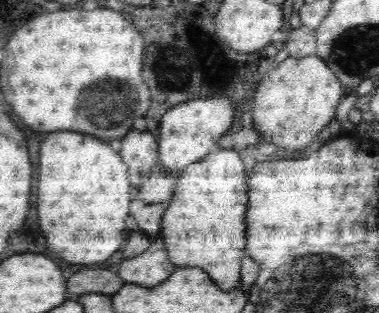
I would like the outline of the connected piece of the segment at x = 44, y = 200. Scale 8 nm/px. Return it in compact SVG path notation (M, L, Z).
M52 132L40 146L40 168L38 168L38 218L40 230L44 232L48 246L56 248L58 254L70 264L94 264L108 260L118 252L128 238L126 218L130 216L130 179L126 163L109 142L96 140L88 134L76 132Z

